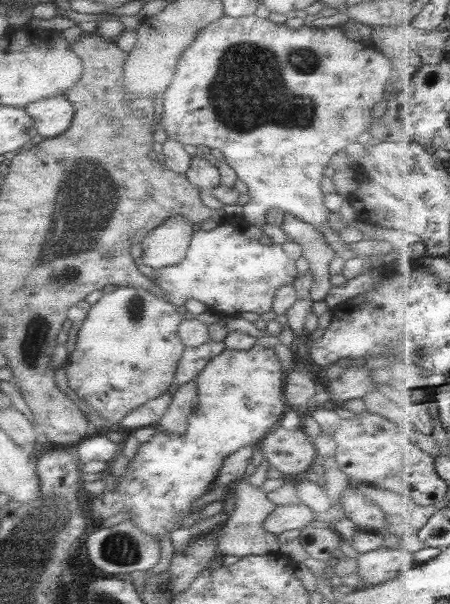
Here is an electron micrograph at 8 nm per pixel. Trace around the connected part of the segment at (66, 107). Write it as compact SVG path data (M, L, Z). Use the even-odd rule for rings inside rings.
M60 96L36 100L23 109L32 118L36 134L46 139L62 134L70 126L73 112L70 102Z

